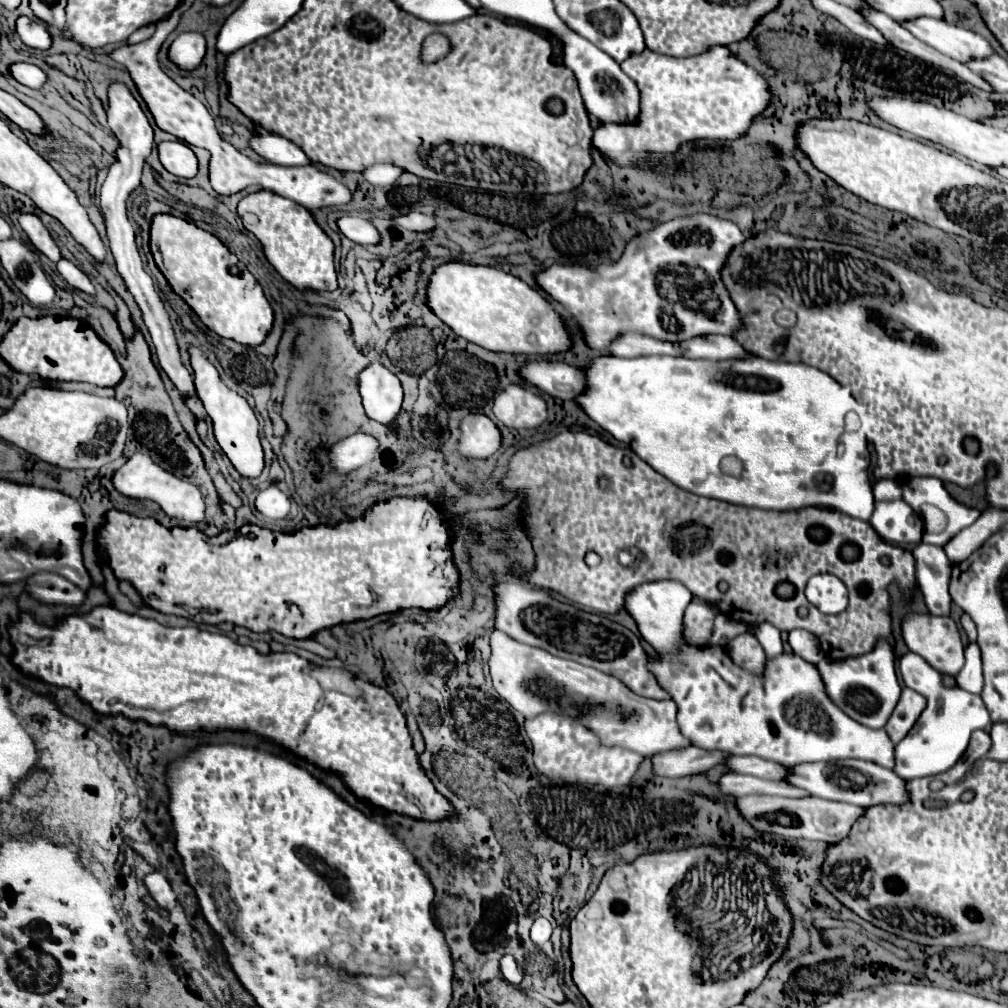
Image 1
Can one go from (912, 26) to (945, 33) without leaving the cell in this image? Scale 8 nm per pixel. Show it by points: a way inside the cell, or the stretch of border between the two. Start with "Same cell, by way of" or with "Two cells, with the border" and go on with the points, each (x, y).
Same cell, by way of (931, 37)

